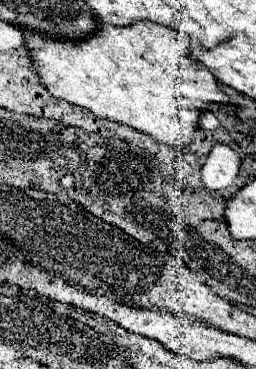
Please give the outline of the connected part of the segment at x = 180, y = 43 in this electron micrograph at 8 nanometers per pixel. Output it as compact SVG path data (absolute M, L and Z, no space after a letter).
M99 22L99 32L83 44L59 44L59 40L43 40L35 32L23 32L23 38L31 50L35 72L53 96L87 108L99 118L131 126L161 144L189 148L193 132L199 130L199 116L213 104L235 114L215 76L191 60L187 36L171 28L153 22L123 28Z

